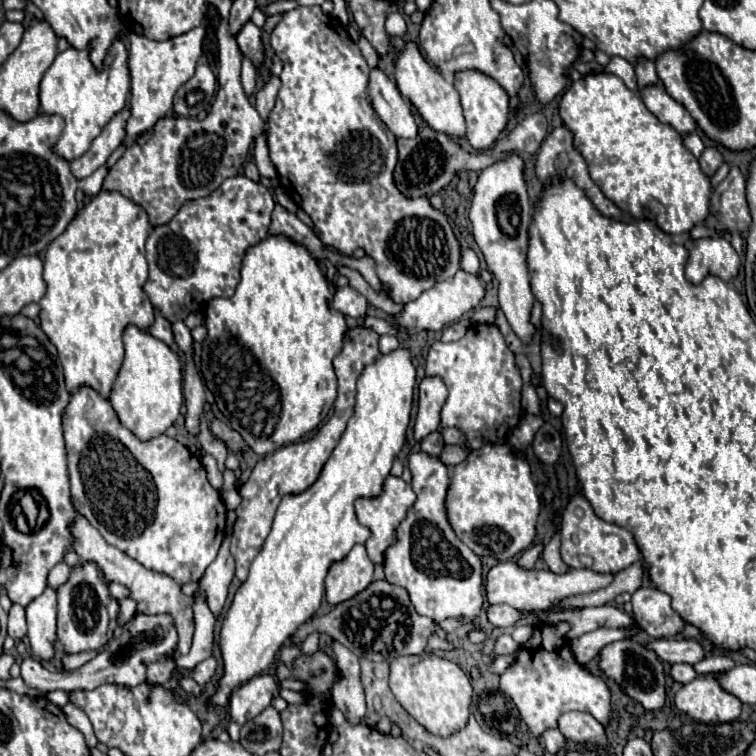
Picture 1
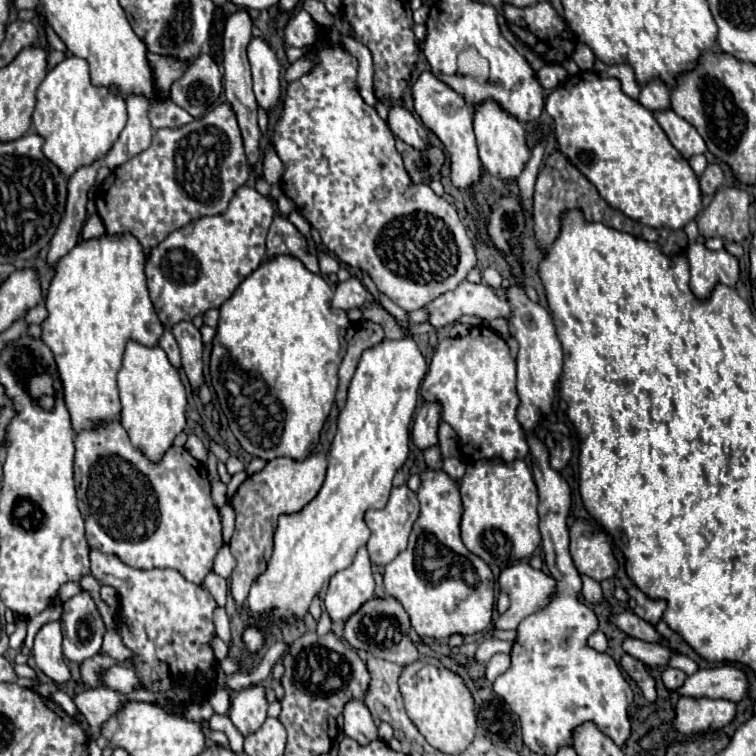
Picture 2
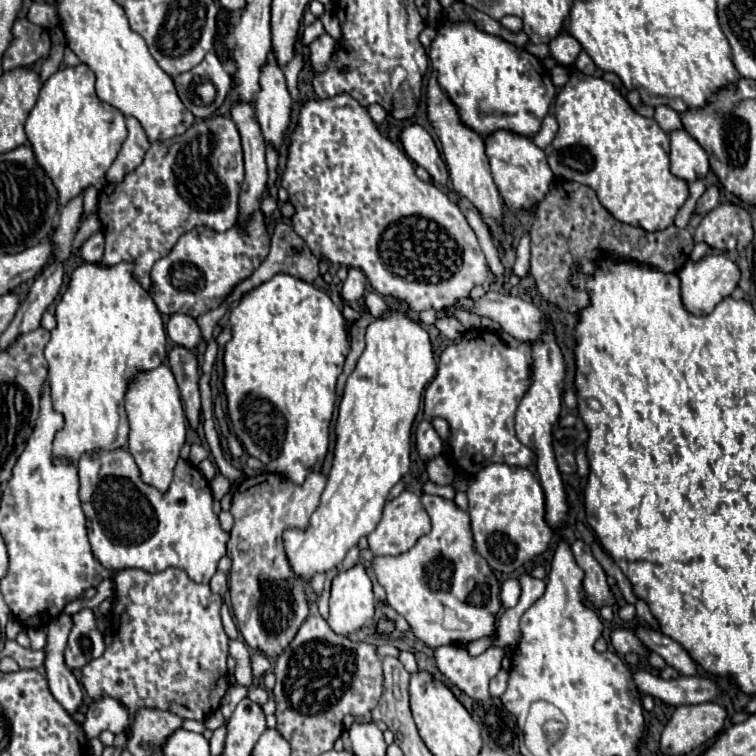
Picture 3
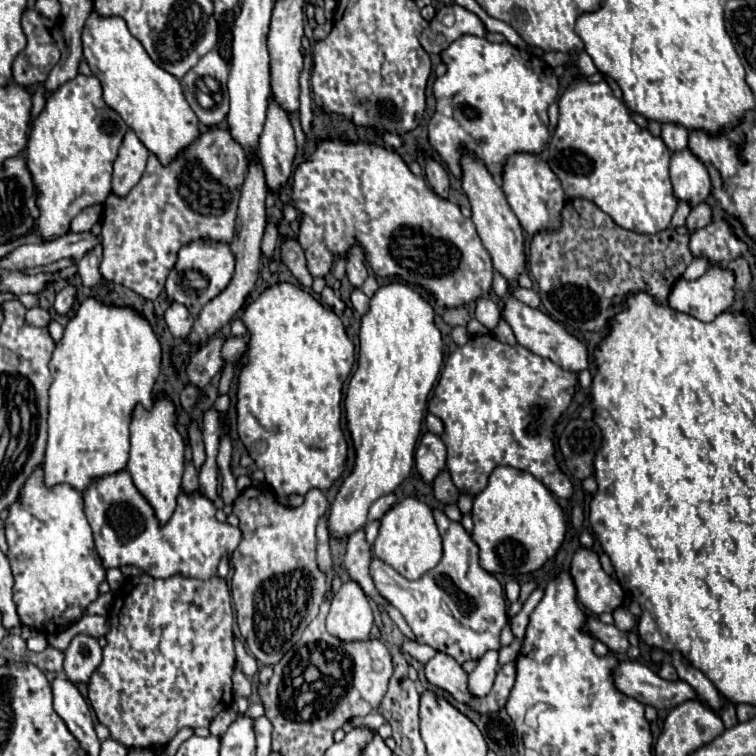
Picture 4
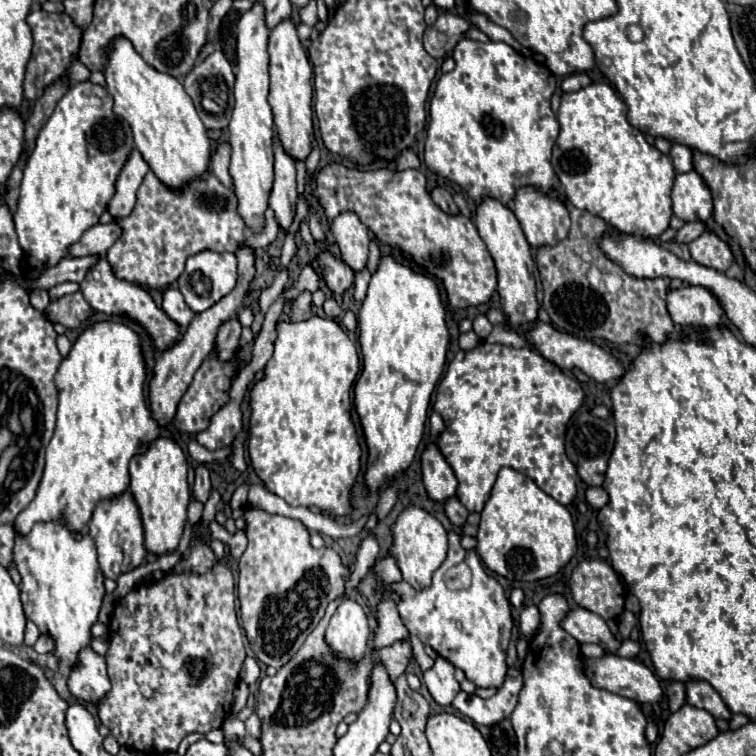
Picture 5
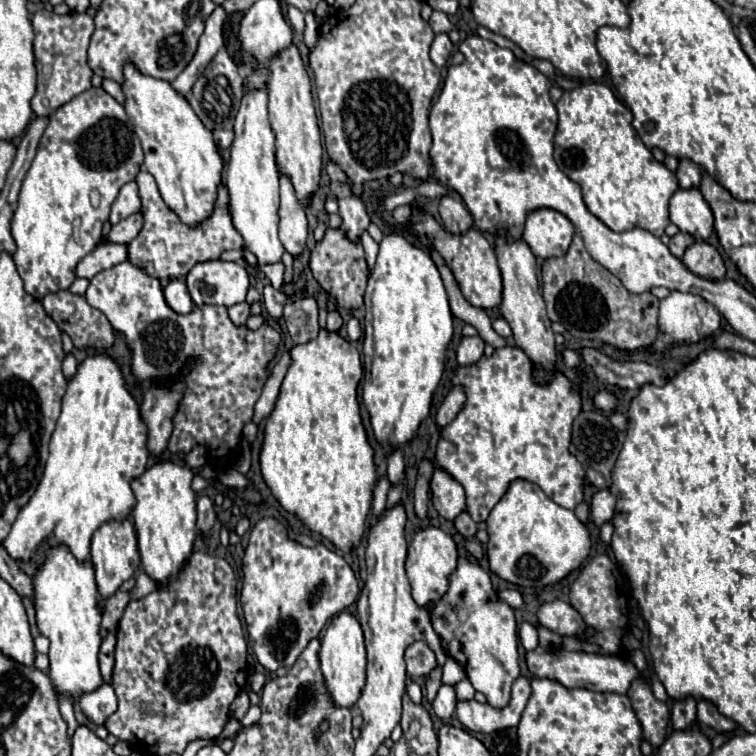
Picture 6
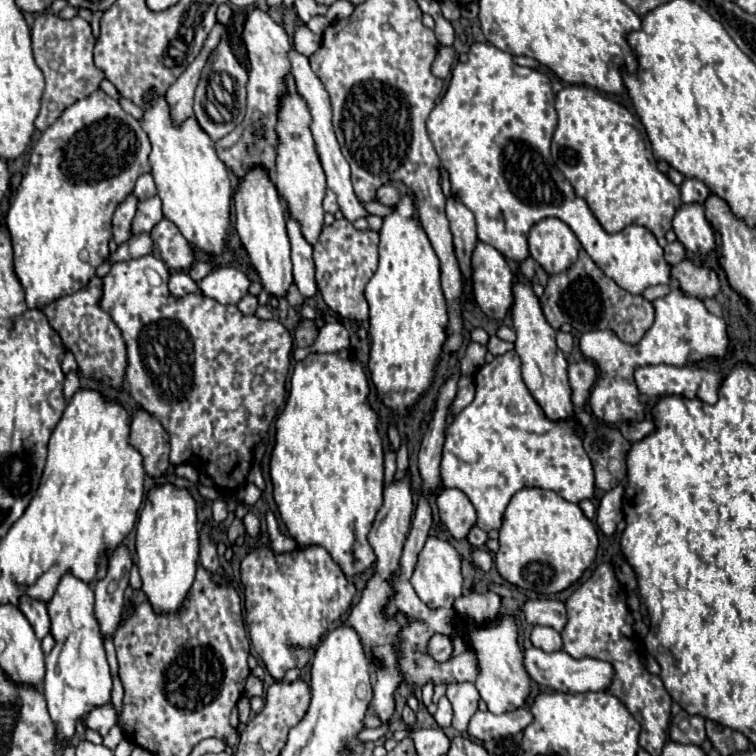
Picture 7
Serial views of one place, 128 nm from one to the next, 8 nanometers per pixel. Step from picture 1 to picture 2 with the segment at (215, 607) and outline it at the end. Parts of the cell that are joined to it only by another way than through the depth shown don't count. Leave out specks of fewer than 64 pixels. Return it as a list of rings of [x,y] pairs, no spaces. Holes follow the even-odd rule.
[[[224,543],[222,548],[220,548],[220,552],[218,552],[218,556],[216,556],[216,560],[214,560],[214,572],[218,576],[230,576],[234,566],[236,566],[236,560],[230,554],[230,547]],[[216,608],[216,634],[228,646],[232,644],[232,634],[230,634],[230,628],[228,628],[228,616],[226,616],[224,608]]]

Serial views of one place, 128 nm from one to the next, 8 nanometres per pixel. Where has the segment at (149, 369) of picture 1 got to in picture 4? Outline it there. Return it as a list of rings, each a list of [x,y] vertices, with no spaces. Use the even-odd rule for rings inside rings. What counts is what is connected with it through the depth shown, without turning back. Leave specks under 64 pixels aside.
[[[158,400],[150,410],[136,408],[130,424],[130,460],[128,472],[134,480],[134,486],[154,508],[154,514],[160,524],[166,524],[174,510],[178,496],[182,492],[182,474],[184,474],[184,440],[174,428],[174,404],[172,400]]]

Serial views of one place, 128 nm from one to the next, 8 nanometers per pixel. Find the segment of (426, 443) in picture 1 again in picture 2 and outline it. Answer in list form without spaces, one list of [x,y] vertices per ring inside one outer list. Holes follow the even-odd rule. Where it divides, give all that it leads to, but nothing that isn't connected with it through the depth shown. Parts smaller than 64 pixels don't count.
[[[432,446],[432,448],[424,450],[424,460],[426,460],[426,466],[430,470],[442,470],[442,456],[440,456],[438,446]]]

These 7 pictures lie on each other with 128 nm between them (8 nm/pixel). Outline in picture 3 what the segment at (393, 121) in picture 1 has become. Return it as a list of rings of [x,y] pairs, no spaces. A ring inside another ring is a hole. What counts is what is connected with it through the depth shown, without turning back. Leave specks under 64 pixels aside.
[[[412,124],[412,126],[404,128],[402,146],[404,146],[404,152],[408,154],[408,158],[414,160],[418,166],[422,166],[430,174],[434,184],[446,186],[446,182],[448,182],[446,164],[444,164],[442,156],[438,154],[432,136],[422,126]]]

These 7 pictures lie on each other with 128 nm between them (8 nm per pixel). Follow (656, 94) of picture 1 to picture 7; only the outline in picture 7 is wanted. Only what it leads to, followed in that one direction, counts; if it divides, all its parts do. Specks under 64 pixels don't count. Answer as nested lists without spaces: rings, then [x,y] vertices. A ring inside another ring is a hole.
[[[684,204],[678,208],[672,220],[672,228],[686,252],[708,256],[714,250],[714,230],[708,224],[700,204]]]

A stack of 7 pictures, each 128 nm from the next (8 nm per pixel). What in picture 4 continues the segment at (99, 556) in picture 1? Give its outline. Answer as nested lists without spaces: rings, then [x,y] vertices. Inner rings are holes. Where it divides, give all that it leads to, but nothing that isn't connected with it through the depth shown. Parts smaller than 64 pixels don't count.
[[[148,574],[130,578],[122,586],[122,590],[116,594],[112,610],[108,614],[108,622],[110,622],[110,630],[106,634],[108,644],[104,648],[104,660],[102,660],[100,668],[94,672],[92,680],[88,682],[88,700],[90,700],[90,706],[94,708],[100,724],[104,724],[110,730],[110,734],[116,742],[120,742],[126,748],[134,746],[134,748],[146,748],[146,750],[160,750],[160,748],[168,746],[168,742],[182,728],[208,728],[210,722],[226,708],[226,704],[222,702],[222,696],[232,696],[232,672],[236,666],[236,652],[234,652],[234,632],[232,632],[232,624],[234,624],[232,596],[230,596],[230,588],[224,578],[212,576],[208,580],[196,580],[196,578],[172,576],[166,580],[156,580]]]

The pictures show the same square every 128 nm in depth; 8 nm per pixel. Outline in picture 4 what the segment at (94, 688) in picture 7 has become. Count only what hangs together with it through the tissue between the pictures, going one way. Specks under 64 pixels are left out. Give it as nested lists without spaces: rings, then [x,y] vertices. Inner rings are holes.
[[[36,470],[32,474],[32,480],[28,480],[28,484],[24,484],[24,488],[20,490],[18,502],[8,510],[4,528],[8,540],[8,558],[14,574],[14,602],[22,624],[46,632],[68,630],[100,596],[98,588],[106,578],[106,568],[96,556],[92,528],[82,510],[82,496],[74,488],[68,488],[68,484],[58,484],[56,488],[48,490],[42,480],[42,470]]]

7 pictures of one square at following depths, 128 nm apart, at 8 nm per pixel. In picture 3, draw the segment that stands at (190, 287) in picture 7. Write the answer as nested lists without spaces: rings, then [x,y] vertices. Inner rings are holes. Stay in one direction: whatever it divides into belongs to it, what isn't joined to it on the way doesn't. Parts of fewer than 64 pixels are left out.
[[[172,314],[166,322],[166,332],[174,344],[184,346],[184,348],[196,348],[202,338],[196,318],[188,314]]]

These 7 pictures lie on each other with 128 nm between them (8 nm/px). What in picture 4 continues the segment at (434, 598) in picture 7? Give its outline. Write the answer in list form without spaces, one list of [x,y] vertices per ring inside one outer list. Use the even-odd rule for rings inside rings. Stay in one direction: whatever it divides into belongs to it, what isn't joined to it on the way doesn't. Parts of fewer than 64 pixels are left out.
[[[404,498],[388,510],[382,516],[382,526],[374,542],[374,554],[408,580],[418,580],[422,574],[432,570],[442,558],[442,536],[432,510],[416,498]]]

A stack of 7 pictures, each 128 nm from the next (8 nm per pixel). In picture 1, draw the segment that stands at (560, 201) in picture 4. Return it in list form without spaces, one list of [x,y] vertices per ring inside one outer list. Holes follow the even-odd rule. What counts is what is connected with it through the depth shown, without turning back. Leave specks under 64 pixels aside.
[[[472,70],[456,74],[454,84],[462,98],[464,118],[466,118],[466,126],[468,126],[466,136],[468,136],[472,148],[478,152],[490,150],[496,144],[496,140],[502,136],[502,132],[508,128],[508,122],[512,116],[508,94],[492,78],[480,74],[480,72],[472,72]]]

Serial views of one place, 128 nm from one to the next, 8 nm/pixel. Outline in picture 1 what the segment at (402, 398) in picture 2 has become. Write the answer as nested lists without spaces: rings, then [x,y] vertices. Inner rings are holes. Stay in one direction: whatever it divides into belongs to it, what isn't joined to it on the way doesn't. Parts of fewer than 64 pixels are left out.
[[[408,348],[380,354],[358,376],[354,414],[324,464],[320,478],[306,492],[284,496],[276,510],[272,532],[254,558],[248,580],[240,586],[226,612],[220,634],[224,676],[212,698],[214,704],[226,704],[232,688],[272,664],[280,646],[318,610],[330,566],[344,560],[356,544],[368,540],[370,532],[358,522],[354,502],[382,494],[384,480],[390,476],[392,462],[406,440],[414,386],[416,366]]]

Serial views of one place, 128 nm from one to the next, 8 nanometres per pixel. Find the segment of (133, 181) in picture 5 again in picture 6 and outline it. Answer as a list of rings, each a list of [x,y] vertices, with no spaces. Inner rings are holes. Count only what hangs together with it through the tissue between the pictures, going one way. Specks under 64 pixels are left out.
[[[128,182],[122,190],[120,190],[120,194],[118,194],[118,198],[114,200],[114,204],[112,204],[112,212],[110,212],[110,224],[114,226],[114,224],[118,224],[122,218],[128,218],[130,214],[134,214],[134,212],[138,212],[140,210],[140,196],[138,196],[138,188],[136,188],[136,184],[134,182]]]

